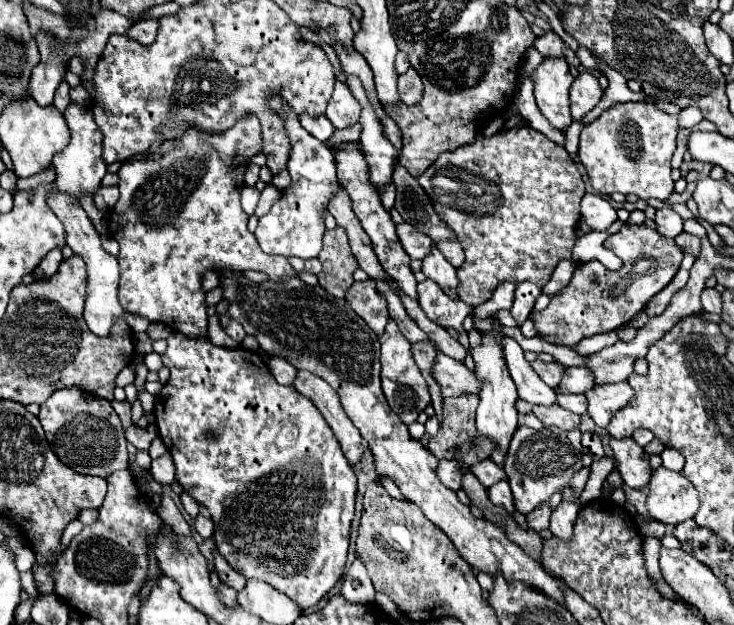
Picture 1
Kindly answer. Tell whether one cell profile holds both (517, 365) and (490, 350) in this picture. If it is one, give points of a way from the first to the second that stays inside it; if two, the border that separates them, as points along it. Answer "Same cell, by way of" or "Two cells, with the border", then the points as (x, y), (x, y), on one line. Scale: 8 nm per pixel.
Two cells, with the border (503, 336), (500, 343), (503, 349), (504, 359), (506, 360), (508, 371), (510, 372), (510, 375), (512, 376), (514, 383), (516, 384), (519, 399)

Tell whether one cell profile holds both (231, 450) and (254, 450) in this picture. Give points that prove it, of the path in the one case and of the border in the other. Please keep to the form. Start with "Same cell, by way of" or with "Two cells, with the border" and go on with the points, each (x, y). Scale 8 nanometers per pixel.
Same cell, by way of (243, 445)

